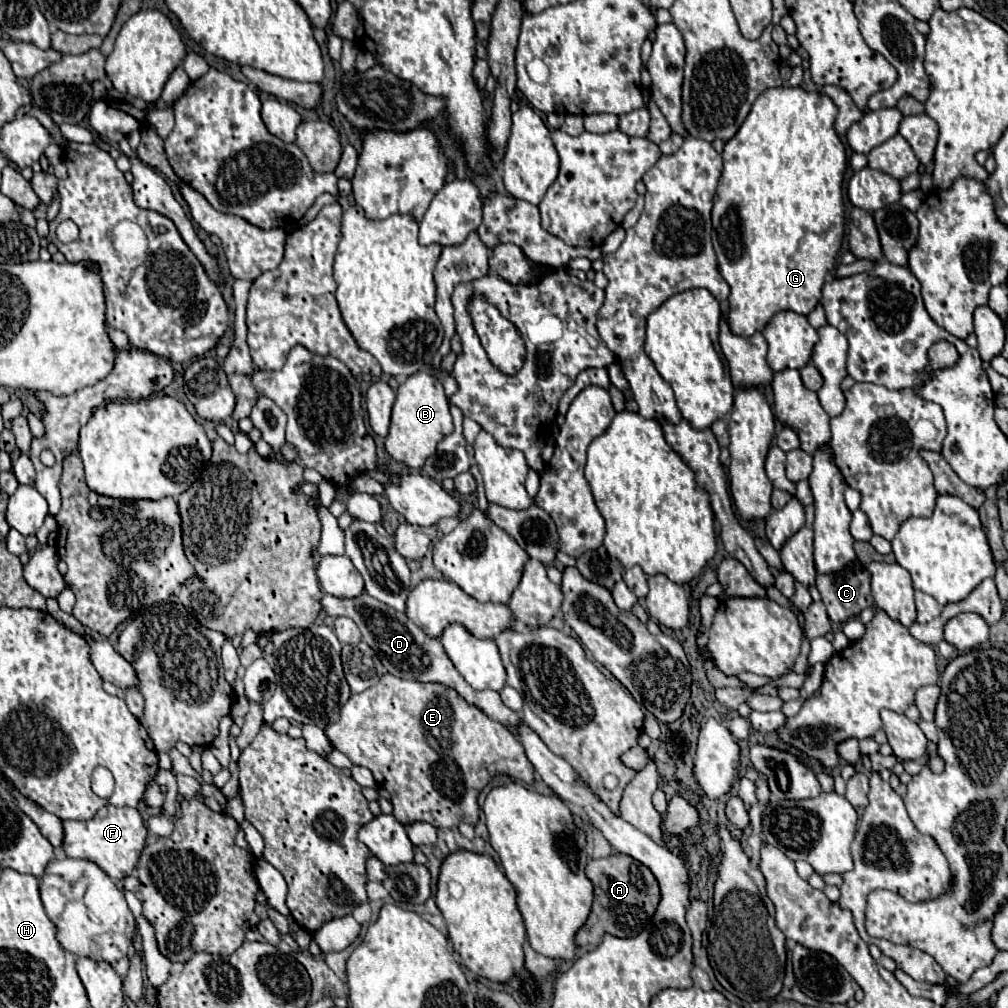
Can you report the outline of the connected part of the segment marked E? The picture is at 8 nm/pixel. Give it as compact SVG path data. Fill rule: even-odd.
M386 673L374 687L348 699L338 723L326 729L326 737L332 747L342 751L354 765L364 765L372 771L378 785L392 795L392 815L402 825L432 819L436 827L456 827L460 821L466 821L466 815L478 815L476 799L494 775L508 775L514 781L534 783L534 767L526 759L520 741L502 723L492 721L454 689L440 683L406 681ZM394 785L400 785L404 791L396 791Z

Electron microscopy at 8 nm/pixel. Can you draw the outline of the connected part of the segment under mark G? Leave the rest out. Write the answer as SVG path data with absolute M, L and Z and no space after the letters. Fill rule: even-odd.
M774 87L764 91L738 135L724 145L724 171L718 181L712 209L712 243L718 269L730 285L728 325L738 337L750 337L772 321L776 313L794 311L808 315L822 301L822 287L844 237L842 181L846 149L834 131L838 107L824 95L806 93L802 87Z

